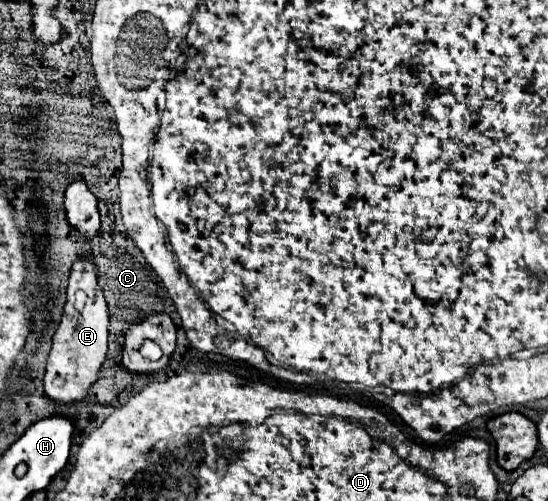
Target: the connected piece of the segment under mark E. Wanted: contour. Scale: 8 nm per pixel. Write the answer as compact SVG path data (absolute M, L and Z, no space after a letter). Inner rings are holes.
M80 258L70 272L68 302L64 306L64 314L58 324L58 330L54 332L54 338L52 338L52 350L50 350L48 366L44 374L46 396L54 404L82 402L88 396L92 384L100 376L100 368L106 360L106 350L108 350L108 306L98 286L96 266L88 258ZM76 290L84 290L88 296L86 306L80 312L74 308Z

